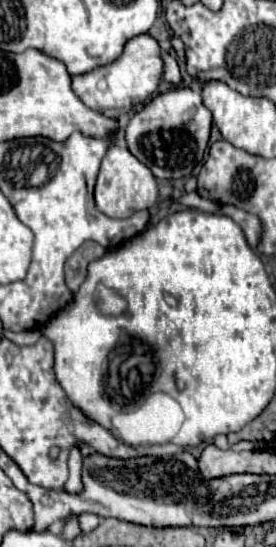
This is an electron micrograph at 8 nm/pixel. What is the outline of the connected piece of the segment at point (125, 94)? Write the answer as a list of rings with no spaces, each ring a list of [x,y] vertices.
[[[150,34],[130,38],[118,60],[114,60],[106,66],[98,66],[86,74],[74,76],[72,90],[88,108],[92,108],[108,118],[118,118],[122,114],[128,114],[136,104],[144,102],[150,94],[156,92],[156,88],[162,80],[160,52],[162,50],[160,50],[158,42]]]

